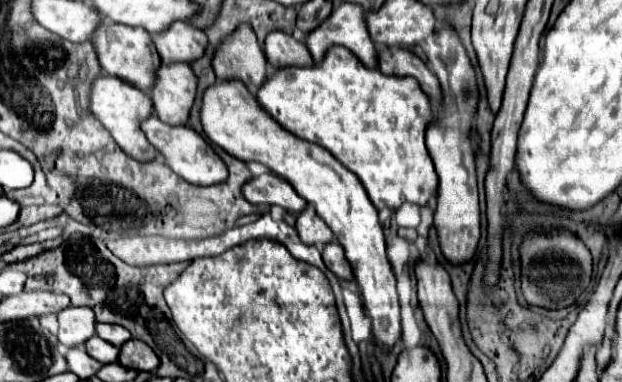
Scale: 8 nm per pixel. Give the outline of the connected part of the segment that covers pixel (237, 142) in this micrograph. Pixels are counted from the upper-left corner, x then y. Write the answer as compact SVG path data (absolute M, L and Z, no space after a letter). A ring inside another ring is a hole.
M236 78L216 80L216 84L204 90L200 124L212 144L218 144L242 162L254 160L268 166L274 174L288 180L294 190L316 208L316 214L334 232L338 244L344 246L346 260L352 266L354 280L362 294L364 314L372 320L372 336L376 346L384 354L392 352L394 344L400 340L400 304L396 294L396 276L386 258L386 242L382 226L378 222L378 210L368 200L368 194L358 182L356 174L336 162L332 154L328 154L328 150L324 150L322 146L288 134L288 130L284 130L276 120L268 118L268 114L260 110L254 94L250 94L248 88Z

